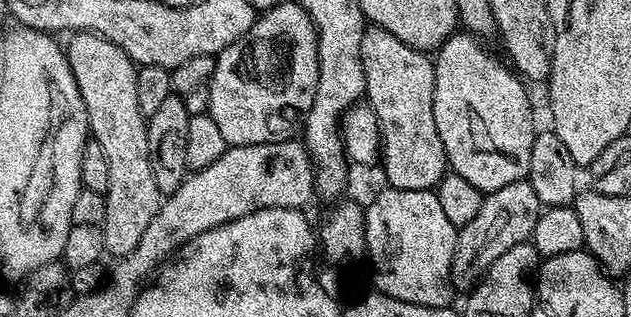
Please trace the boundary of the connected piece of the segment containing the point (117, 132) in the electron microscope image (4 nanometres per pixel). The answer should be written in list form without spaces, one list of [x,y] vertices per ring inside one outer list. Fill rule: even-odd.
[[[78,32],[70,43],[65,43],[66,59],[72,68],[72,76],[76,80],[76,88],[80,88],[80,96],[84,100],[84,108],[88,112],[90,134],[93,141],[104,148],[104,156],[108,156],[108,188],[106,189],[106,221],[102,223],[102,245],[107,255],[114,254],[115,259],[123,258],[136,244],[140,244],[140,236],[144,236],[144,228],[152,224],[152,216],[156,216],[160,205],[160,195],[156,181],[153,180],[152,167],[149,164],[148,136],[146,135],[147,119],[142,117],[140,104],[136,100],[136,76],[138,66],[124,51],[116,48],[108,40],[89,32]]]

